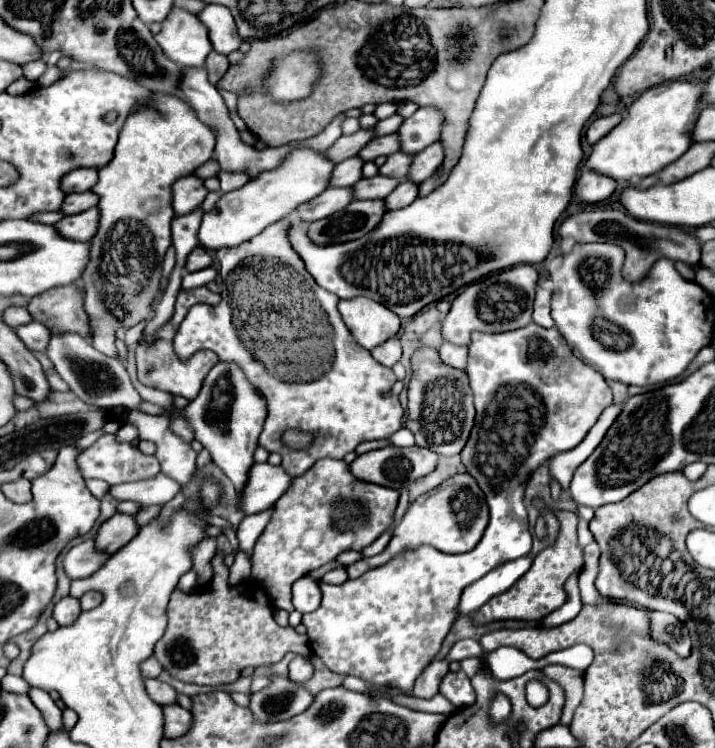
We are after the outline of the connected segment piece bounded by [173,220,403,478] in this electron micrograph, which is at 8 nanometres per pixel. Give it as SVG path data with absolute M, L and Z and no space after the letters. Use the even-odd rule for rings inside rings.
M281 220L241 246L215 252L223 280L221 302L215 306L195 304L177 330L173 346L179 360L187 360L199 350L211 350L221 362L233 362L241 366L247 380L265 396L269 408L265 428L259 436L259 446L263 446L267 452L281 454L283 470L295 478L309 470L319 458L341 460L365 440L387 438L401 428L403 408L397 398L385 396L397 382L393 370L381 366L373 360L369 350L357 346L337 310L339 298L311 278L301 256L293 250L289 228L289 222ZM285 430L313 434L311 446L305 450L291 450L281 440Z

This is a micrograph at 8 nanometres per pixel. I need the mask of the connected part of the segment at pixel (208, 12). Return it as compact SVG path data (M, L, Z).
M209 4L197 16L207 26L209 40L211 40L215 52L219 52L223 56L229 56L231 52L239 50L239 46L241 46L243 40L239 38L235 20L233 20L231 12L225 6L221 6L221 4Z

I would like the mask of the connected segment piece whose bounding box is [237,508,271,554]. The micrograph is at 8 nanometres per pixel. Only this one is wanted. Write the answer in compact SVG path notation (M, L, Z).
M271 508L265 510L265 512L253 514L253 516L245 516L245 518L241 520L241 524L237 526L239 550L251 554L257 538L261 536L261 532L265 530L265 526L267 526L267 522L269 522L269 516L271 516Z

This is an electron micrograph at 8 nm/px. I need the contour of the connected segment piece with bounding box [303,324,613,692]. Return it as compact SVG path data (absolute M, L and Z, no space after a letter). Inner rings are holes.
M537 324L501 334L473 332L469 344L469 362L465 370L469 374L469 384L475 396L477 416L469 442L461 452L461 460L467 472L485 492L491 510L489 526L481 542L471 552L445 554L435 550L433 546L417 546L413 550L403 550L387 564L373 568L355 580L347 580L339 586L321 582L321 606L315 612L305 614L303 624L307 628L307 636L311 636L311 650L333 672L357 676L375 686L389 686L399 692L411 692L415 678L435 658L443 638L457 618L461 590L477 578L485 576L489 570L493 570L493 566L529 554L533 536L529 532L527 508L523 504L523 480L529 478L529 472L547 462L553 454L575 448L585 438L589 428L597 422L601 412L613 402L605 378L573 356L559 330L547 330ZM545 344L549 346L549 354L545 352L545 358L541 358L541 346Z

